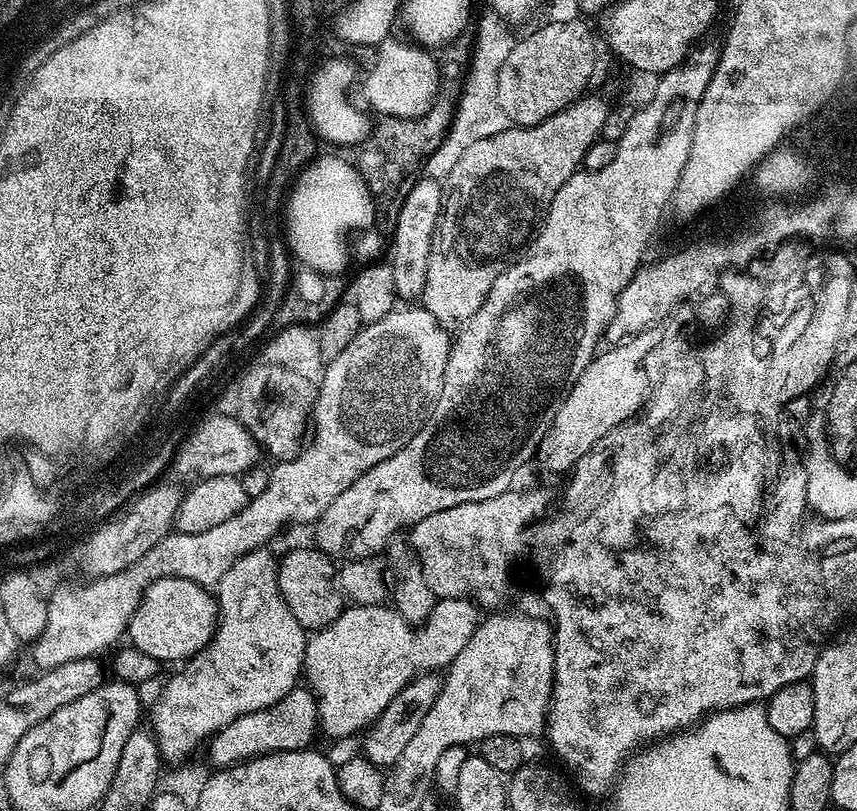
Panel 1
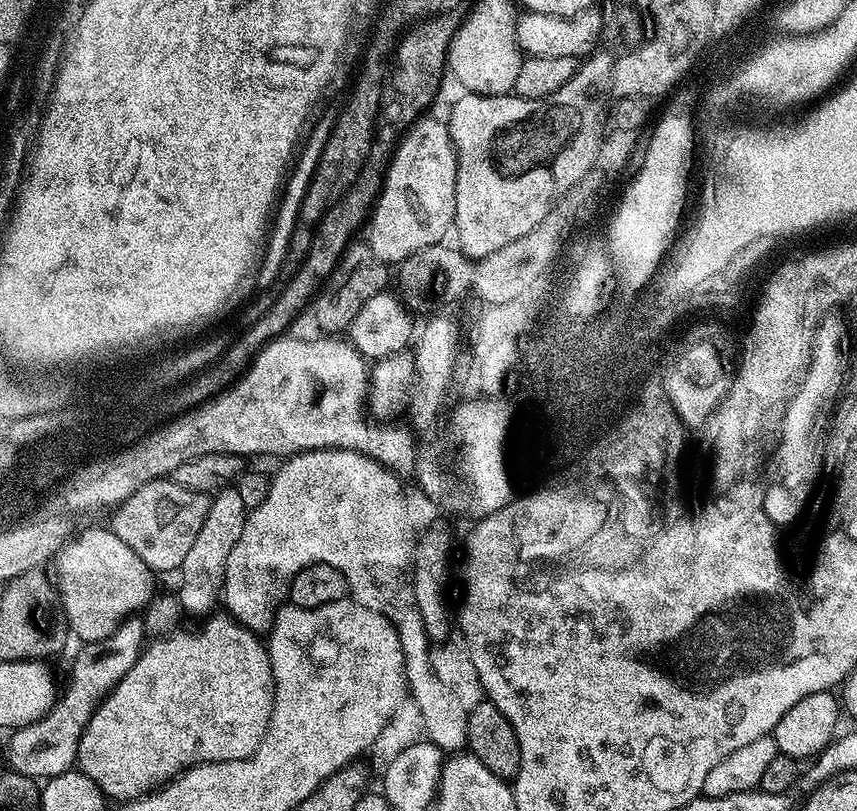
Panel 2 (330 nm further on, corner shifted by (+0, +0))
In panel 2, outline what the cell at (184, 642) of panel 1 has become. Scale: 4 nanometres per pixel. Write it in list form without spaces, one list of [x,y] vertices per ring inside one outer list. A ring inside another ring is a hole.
[[[111,527],[88,528],[78,535],[73,535],[54,557],[58,604],[62,612],[64,608],[67,627],[75,639],[104,642],[124,619],[151,603],[154,573],[122,538],[115,536]]]

